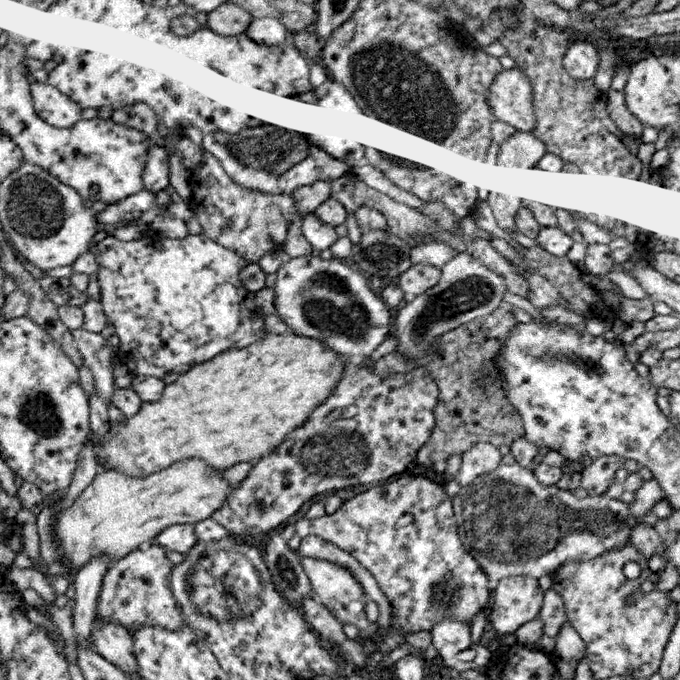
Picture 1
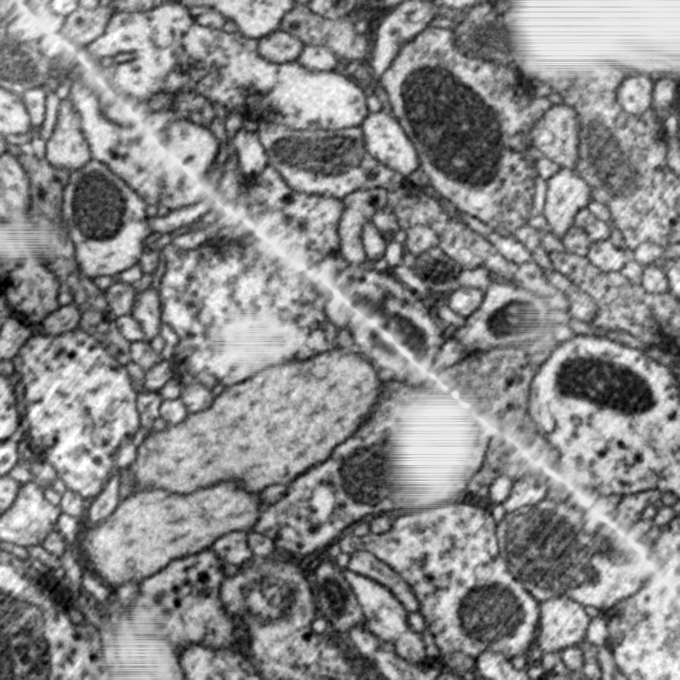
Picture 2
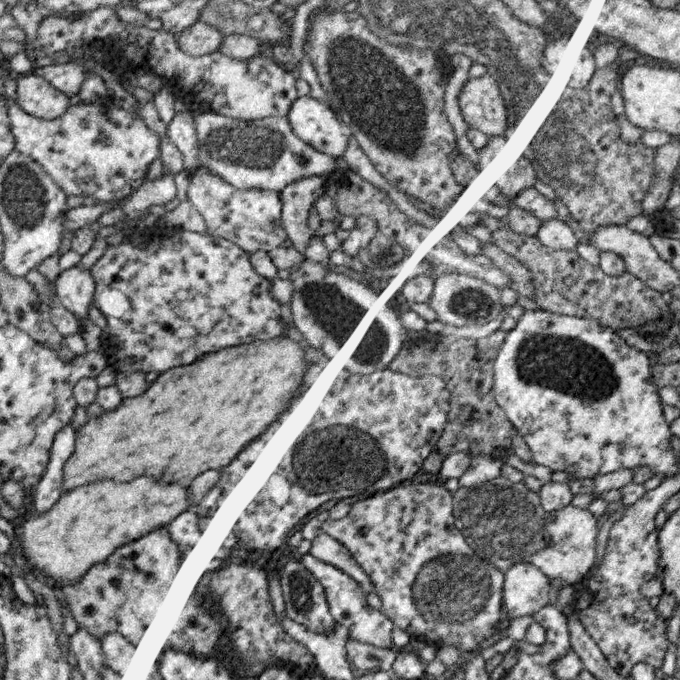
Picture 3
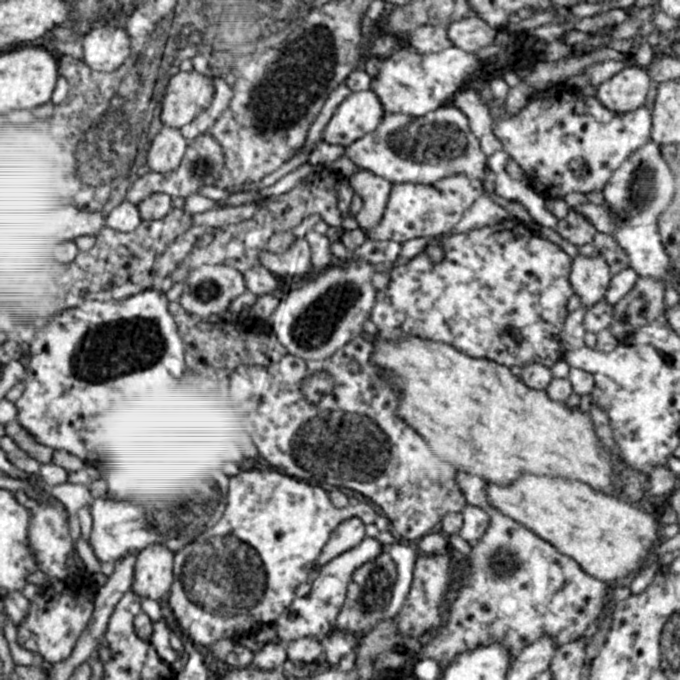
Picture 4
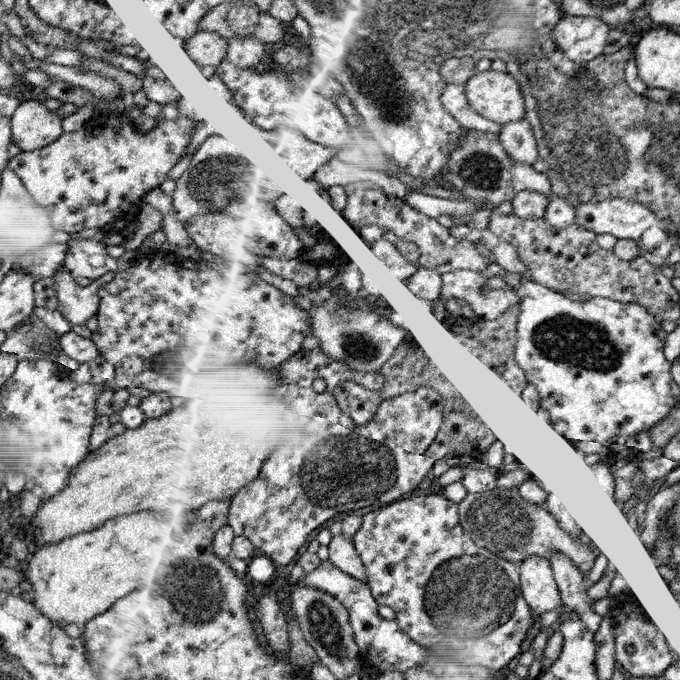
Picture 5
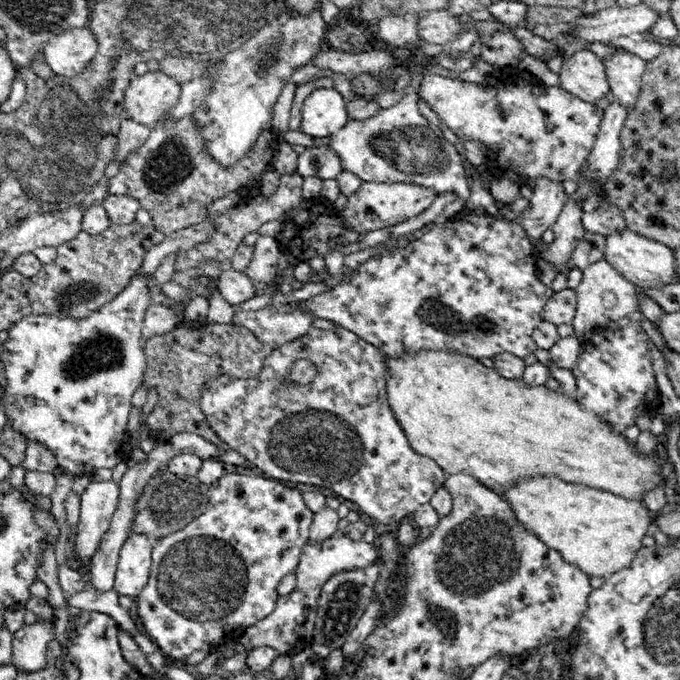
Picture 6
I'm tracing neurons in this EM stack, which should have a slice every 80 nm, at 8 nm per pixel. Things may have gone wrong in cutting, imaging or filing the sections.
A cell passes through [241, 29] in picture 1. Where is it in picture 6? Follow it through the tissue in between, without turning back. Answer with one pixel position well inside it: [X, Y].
[439, 27]

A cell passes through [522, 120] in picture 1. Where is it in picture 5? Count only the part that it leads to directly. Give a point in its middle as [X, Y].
[494, 95]

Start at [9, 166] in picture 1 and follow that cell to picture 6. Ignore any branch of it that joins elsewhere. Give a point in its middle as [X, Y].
[624, 71]

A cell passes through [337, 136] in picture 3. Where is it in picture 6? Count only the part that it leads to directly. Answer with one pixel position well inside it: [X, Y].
[324, 113]

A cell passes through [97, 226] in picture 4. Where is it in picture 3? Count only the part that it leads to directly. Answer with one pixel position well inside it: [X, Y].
[642, 261]

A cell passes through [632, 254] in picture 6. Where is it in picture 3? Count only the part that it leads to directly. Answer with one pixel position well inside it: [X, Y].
[32, 209]

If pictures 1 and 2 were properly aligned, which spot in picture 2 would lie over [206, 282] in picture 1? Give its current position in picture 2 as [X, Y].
[267, 288]

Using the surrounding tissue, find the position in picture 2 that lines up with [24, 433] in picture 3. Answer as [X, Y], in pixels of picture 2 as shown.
[84, 440]

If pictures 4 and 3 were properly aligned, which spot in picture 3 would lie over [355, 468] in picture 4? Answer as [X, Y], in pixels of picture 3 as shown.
[325, 483]

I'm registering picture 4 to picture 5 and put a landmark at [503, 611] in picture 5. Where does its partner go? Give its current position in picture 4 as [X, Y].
[190, 592]

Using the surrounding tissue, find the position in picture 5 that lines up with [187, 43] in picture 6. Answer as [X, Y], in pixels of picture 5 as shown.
[448, 46]

